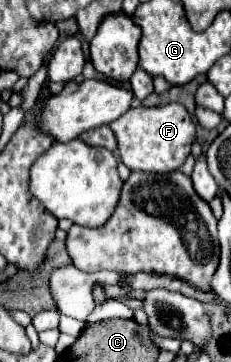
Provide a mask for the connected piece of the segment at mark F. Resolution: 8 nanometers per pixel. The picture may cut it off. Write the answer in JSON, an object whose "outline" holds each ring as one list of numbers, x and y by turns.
{"outline":[[170,103,164,107,128,109,110,127,118,139,118,151,122,163,130,171,150,171,150,173,178,171,184,165,196,141,196,125,190,113,180,103]]}

